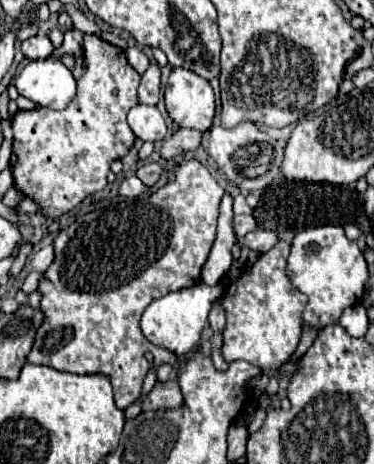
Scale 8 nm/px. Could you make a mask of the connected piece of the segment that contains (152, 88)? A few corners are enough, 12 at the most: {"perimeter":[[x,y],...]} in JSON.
{"perimeter":[[151,64],[141,76],[139,102],[155,106],[161,96],[161,70]]}

